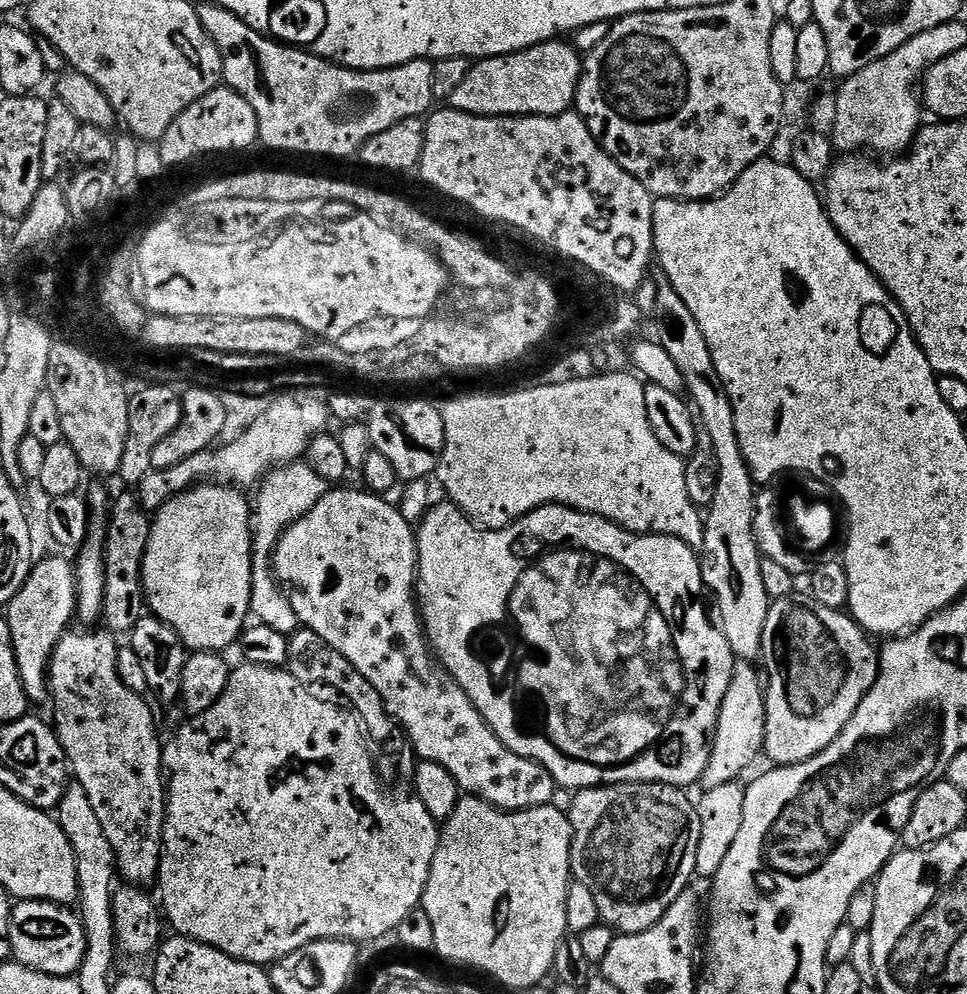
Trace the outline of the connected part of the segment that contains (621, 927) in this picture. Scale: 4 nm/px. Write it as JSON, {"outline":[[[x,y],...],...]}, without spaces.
{"outline":[[[602,784],[599,788],[582,788],[574,795],[574,806],[570,813],[572,821],[572,862],[573,865],[588,871],[587,883],[591,884],[594,894],[598,898],[600,919],[617,933],[629,936],[650,930],[674,906],[677,898],[693,883],[692,878],[697,875],[699,839],[702,836],[702,822],[699,820],[697,805],[688,797],[687,791],[673,788],[670,784]]]}

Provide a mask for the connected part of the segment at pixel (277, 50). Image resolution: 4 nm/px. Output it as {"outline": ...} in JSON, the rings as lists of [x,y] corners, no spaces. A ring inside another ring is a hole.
{"outline":[[[215,2],[201,3],[196,13],[224,60],[223,83],[250,102],[260,127],[259,143],[276,152],[355,157],[374,134],[382,134],[403,120],[423,117],[433,107],[431,60],[411,60],[396,68],[362,72],[274,40]]]}

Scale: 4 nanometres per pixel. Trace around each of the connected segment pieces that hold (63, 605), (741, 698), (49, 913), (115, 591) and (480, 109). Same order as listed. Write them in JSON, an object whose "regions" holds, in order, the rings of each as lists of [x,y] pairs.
{"regions":[[[[53,556],[32,567],[21,591],[6,606],[6,619],[14,642],[19,676],[31,705],[42,706],[51,701],[50,669],[58,642],[69,629],[76,611],[76,573],[73,563]]],[[[737,663],[730,682],[730,690],[726,690],[726,698],[722,702],[716,727],[716,736],[712,739],[712,753],[704,771],[702,784],[705,789],[737,783],[741,779],[739,776],[756,759],[761,759],[768,721],[766,688],[762,683],[762,676],[760,680],[759,674],[752,668],[755,667],[751,663]]],[[[22,900],[13,907],[10,938],[12,939],[12,956],[19,963],[51,976],[75,977],[80,971],[88,949],[88,938],[84,933],[84,923],[81,922],[79,915],[71,907],[50,904],[47,900]]],[[[135,495],[115,497],[110,508],[111,520],[106,532],[106,590],[104,591],[103,623],[117,637],[127,637],[146,615],[144,595],[144,555],[150,542],[152,520]]],[[[567,39],[548,40],[533,48],[515,52],[509,56],[491,56],[488,60],[473,63],[470,74],[462,81],[462,86],[454,90],[451,107],[459,112],[475,116],[560,116],[575,105],[576,91],[580,85],[582,56]]]]}

